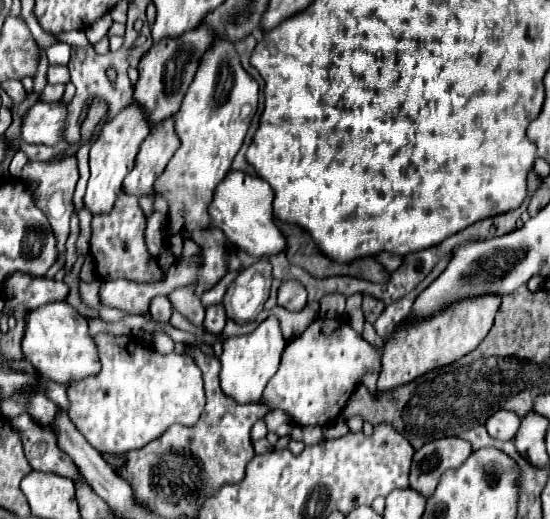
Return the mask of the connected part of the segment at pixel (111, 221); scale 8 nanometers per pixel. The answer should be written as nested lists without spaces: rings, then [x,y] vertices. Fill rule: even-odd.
[[[119,194],[113,210],[109,214],[93,216],[91,222],[91,256],[95,258],[95,268],[101,280],[129,278],[137,282],[157,282],[165,276],[165,270],[159,266],[159,258],[151,256],[145,244],[147,216],[143,214],[137,198]]]

